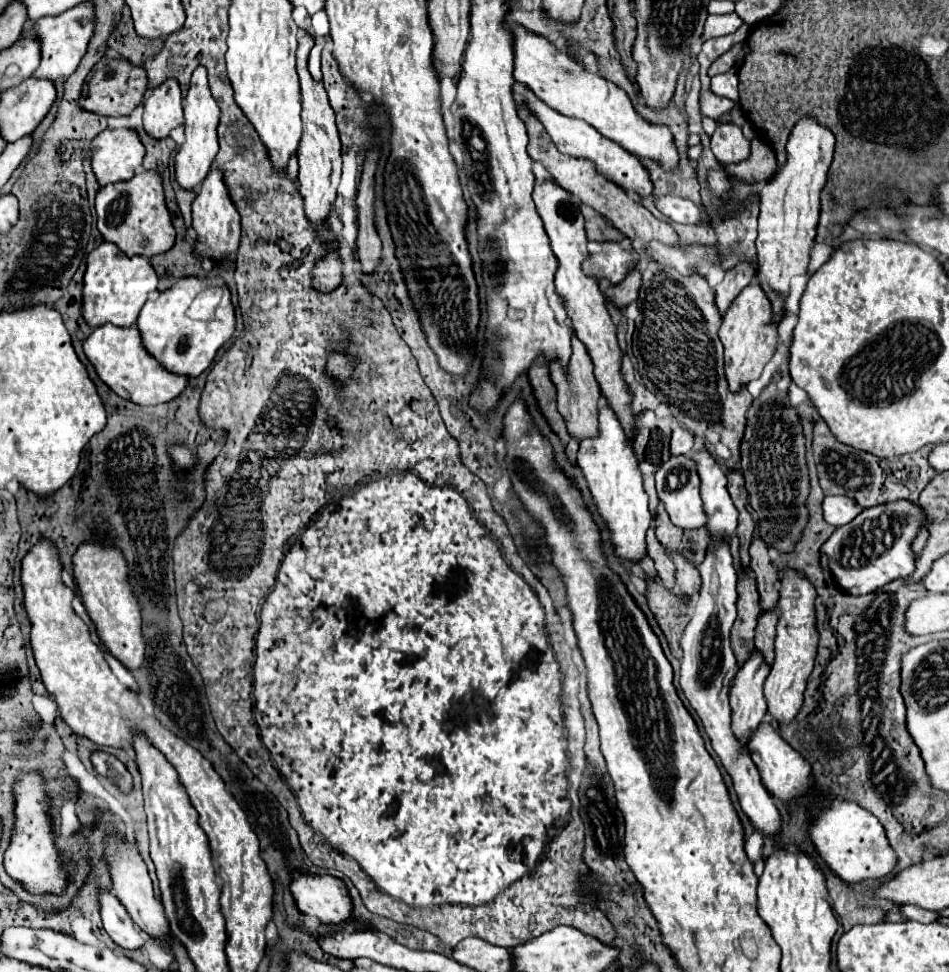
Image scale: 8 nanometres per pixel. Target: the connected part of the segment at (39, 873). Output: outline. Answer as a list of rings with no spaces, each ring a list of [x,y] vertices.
[[[39,771],[17,773],[13,795],[15,795],[15,823],[11,827],[11,843],[3,857],[5,873],[29,893],[61,895],[71,883],[71,873],[67,869],[63,853],[53,843],[53,823],[49,817],[51,797],[45,791],[43,775]]]

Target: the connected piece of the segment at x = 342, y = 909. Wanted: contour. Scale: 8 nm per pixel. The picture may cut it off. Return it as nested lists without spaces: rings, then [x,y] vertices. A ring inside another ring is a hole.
[[[291,871],[289,891],[301,913],[313,915],[327,925],[339,925],[351,917],[349,891],[333,875],[303,875]]]

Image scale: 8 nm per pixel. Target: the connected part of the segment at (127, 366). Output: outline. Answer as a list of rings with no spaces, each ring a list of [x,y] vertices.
[[[105,323],[85,339],[83,351],[87,359],[93,363],[99,379],[113,389],[121,399],[139,403],[139,405],[159,405],[173,401],[189,383],[189,379],[181,375],[173,375],[165,371],[141,345],[141,337],[137,327],[117,327],[111,323]]]

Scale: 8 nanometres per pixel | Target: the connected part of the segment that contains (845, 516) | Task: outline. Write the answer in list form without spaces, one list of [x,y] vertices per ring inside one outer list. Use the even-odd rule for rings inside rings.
[[[825,497],[823,499],[823,517],[827,523],[831,523],[833,527],[841,527],[847,525],[849,521],[853,521],[863,509],[849,497]]]

